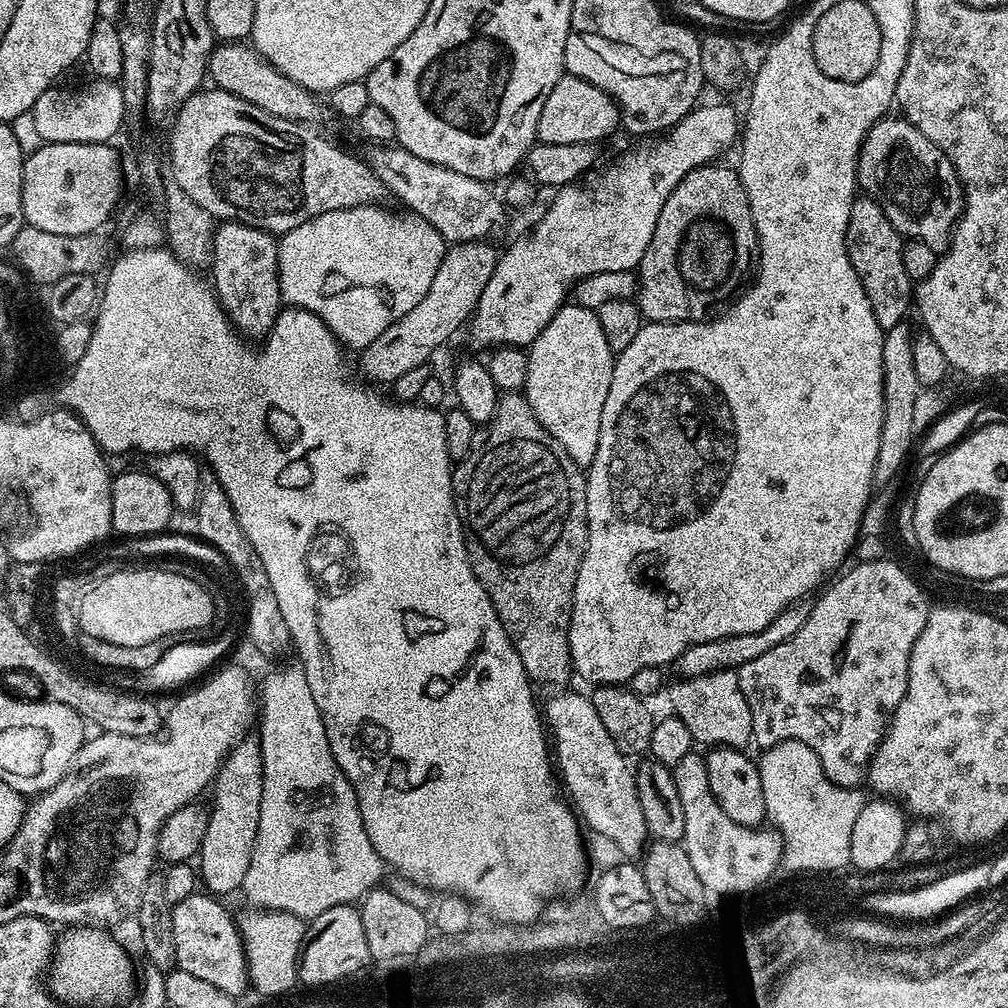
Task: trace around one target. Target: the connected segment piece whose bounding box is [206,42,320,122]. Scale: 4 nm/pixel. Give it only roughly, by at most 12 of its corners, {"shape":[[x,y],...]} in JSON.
{"shape":[[244,42],[213,47],[207,75],[280,119],[313,122],[317,93]]}

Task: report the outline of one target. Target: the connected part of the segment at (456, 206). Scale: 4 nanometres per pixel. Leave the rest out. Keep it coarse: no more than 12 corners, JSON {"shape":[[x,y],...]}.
{"shape":[[395,143],[372,173],[449,245],[483,241],[501,201],[483,180]]}

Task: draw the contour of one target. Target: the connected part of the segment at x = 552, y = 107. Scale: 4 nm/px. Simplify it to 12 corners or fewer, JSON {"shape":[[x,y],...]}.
{"shape":[[560,77],[542,106],[541,144],[590,144],[621,124],[620,105]]}

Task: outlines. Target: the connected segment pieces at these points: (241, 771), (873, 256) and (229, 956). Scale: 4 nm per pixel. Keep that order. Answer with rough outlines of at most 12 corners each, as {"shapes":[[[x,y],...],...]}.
{"shapes":[[[241,738],[214,781],[198,853],[209,893],[241,887],[262,814],[259,739]],[[877,200],[853,202],[850,262],[885,330],[905,323],[914,282]],[[217,899],[171,905],[176,968],[230,996],[250,981]]]}

